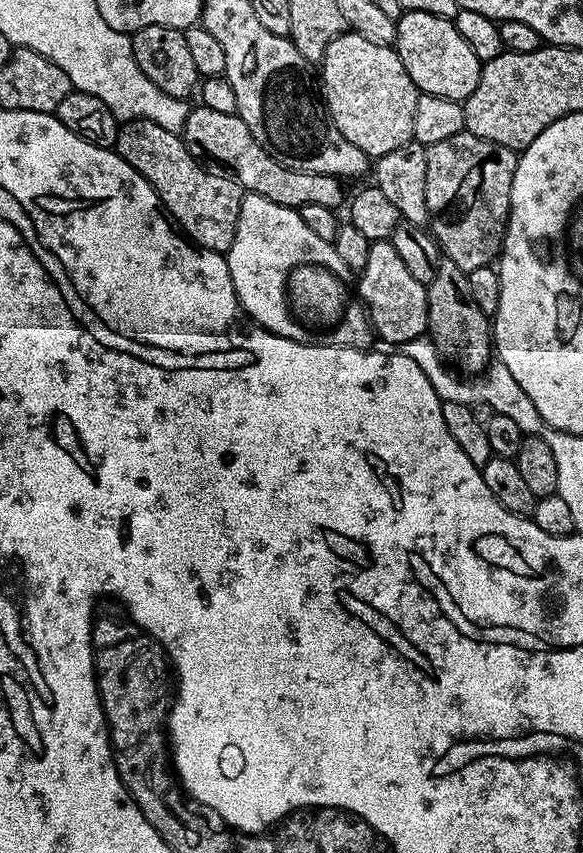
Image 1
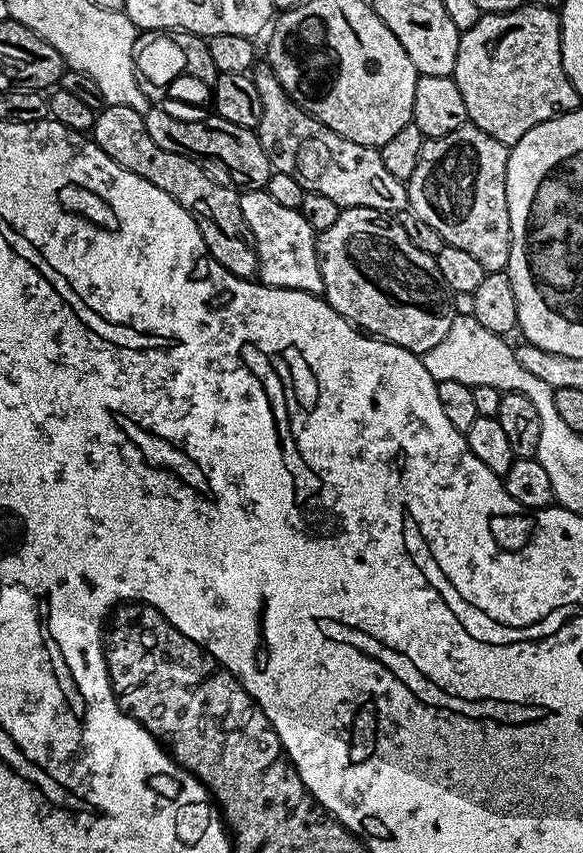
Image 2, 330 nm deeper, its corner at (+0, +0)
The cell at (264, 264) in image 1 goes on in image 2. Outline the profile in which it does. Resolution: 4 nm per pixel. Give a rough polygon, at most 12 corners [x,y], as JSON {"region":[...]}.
{"region":[[266,190],[240,192],[259,283],[323,293],[317,233]]}

